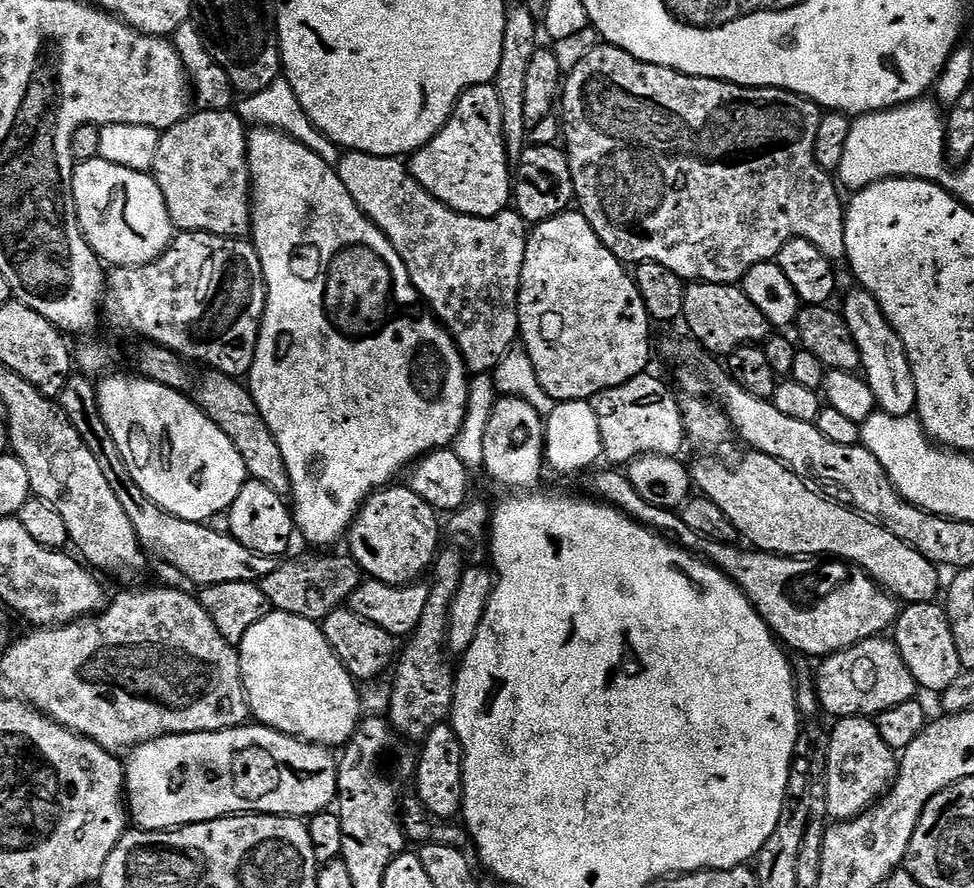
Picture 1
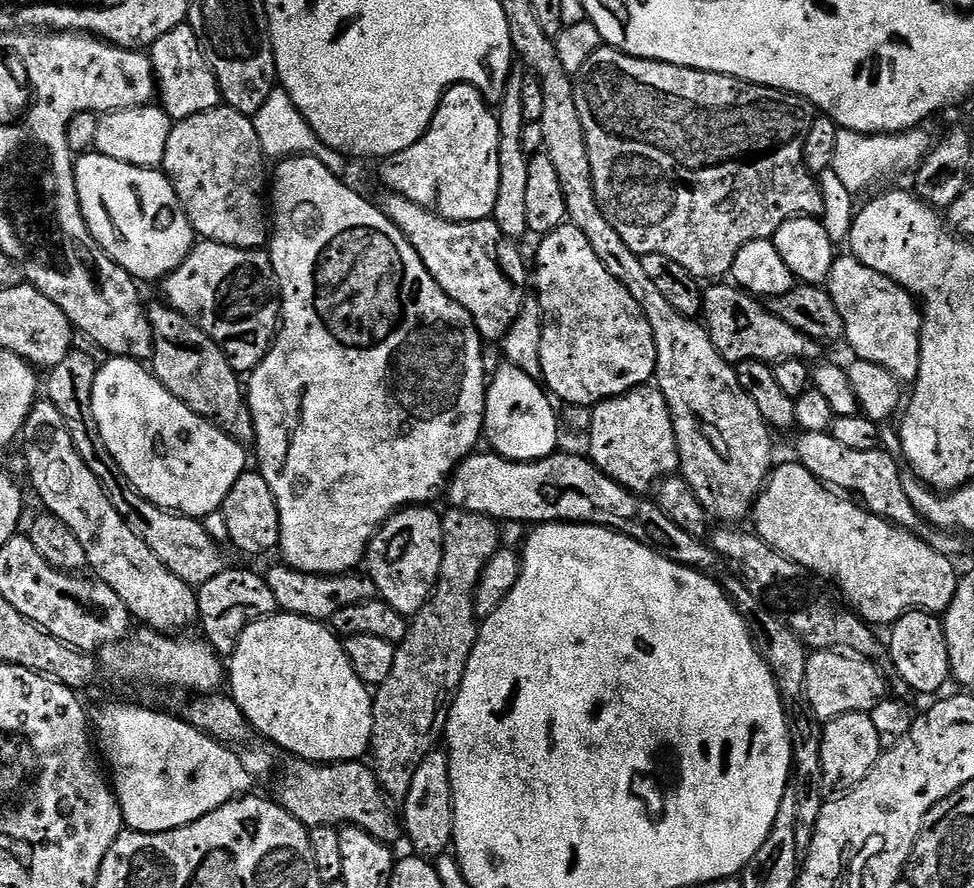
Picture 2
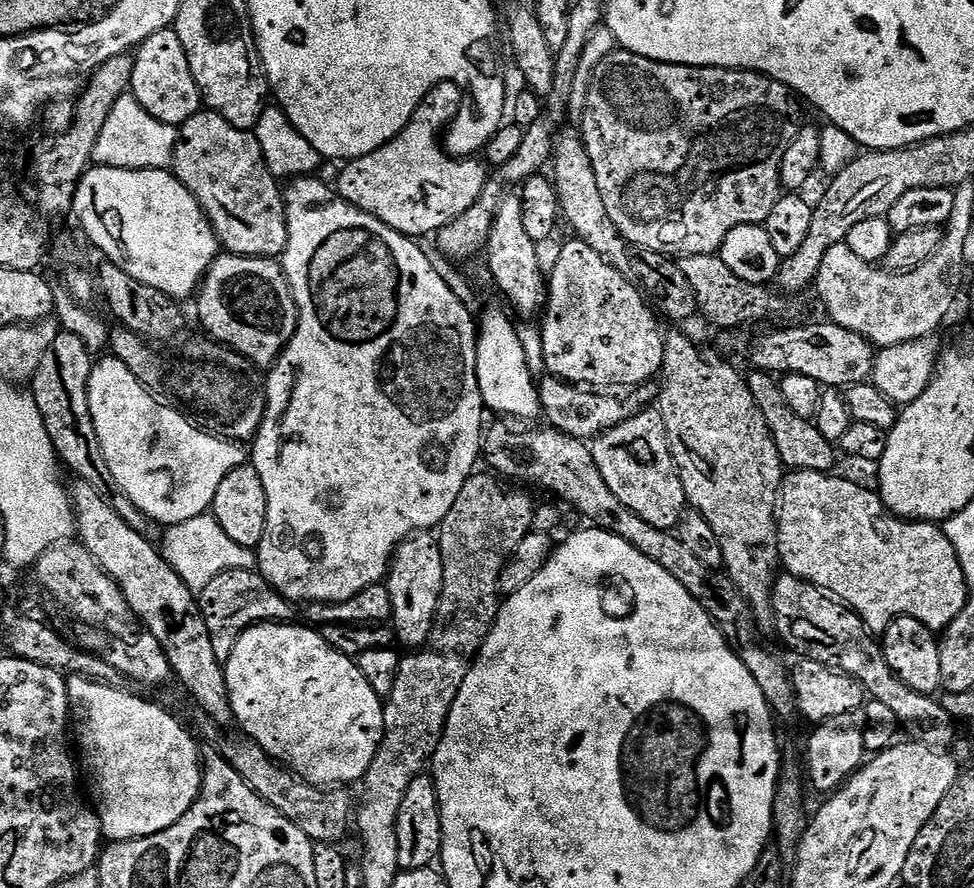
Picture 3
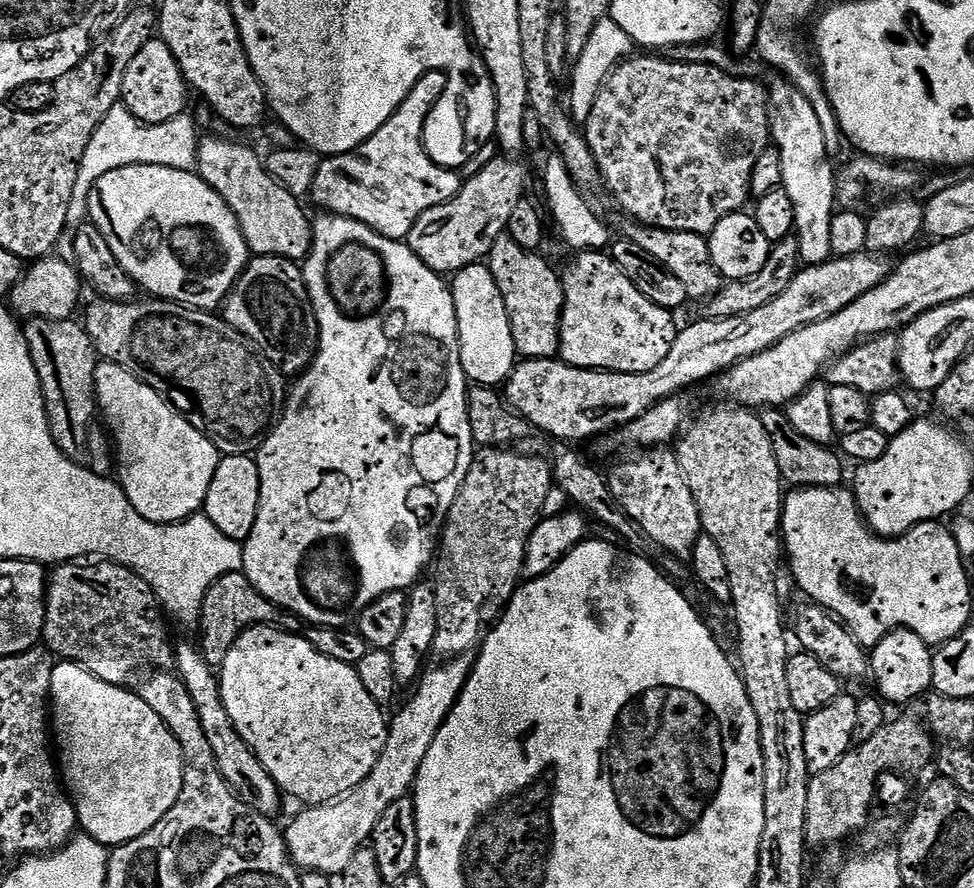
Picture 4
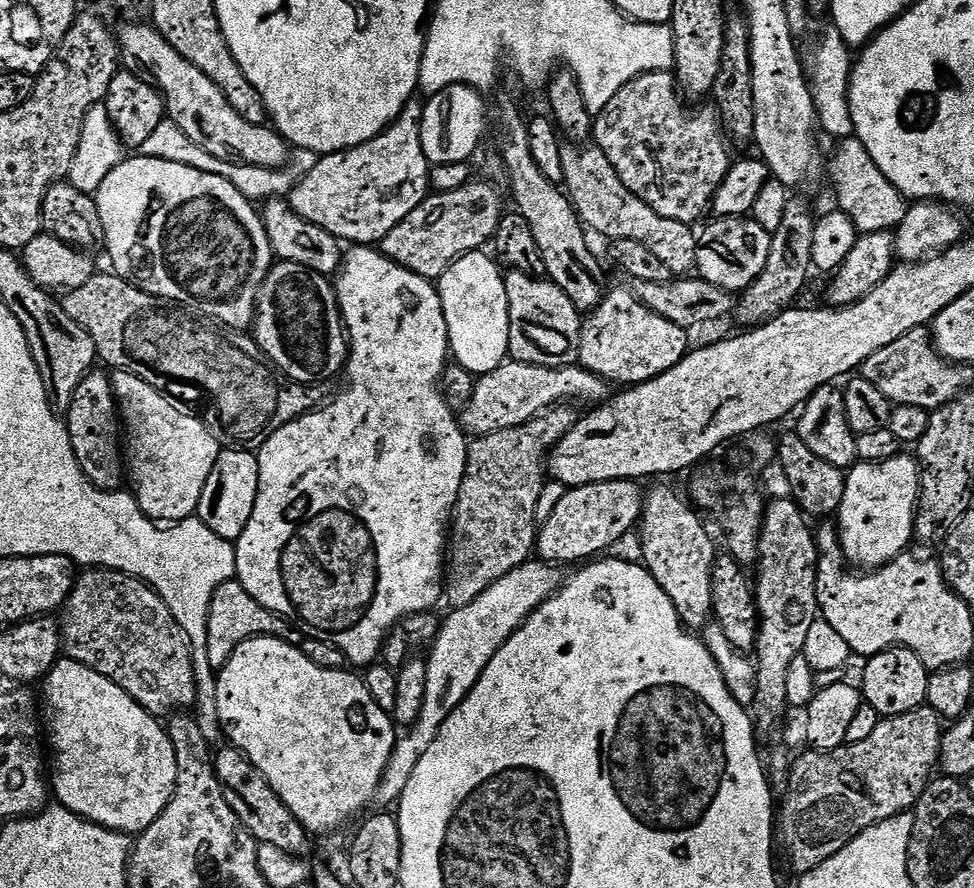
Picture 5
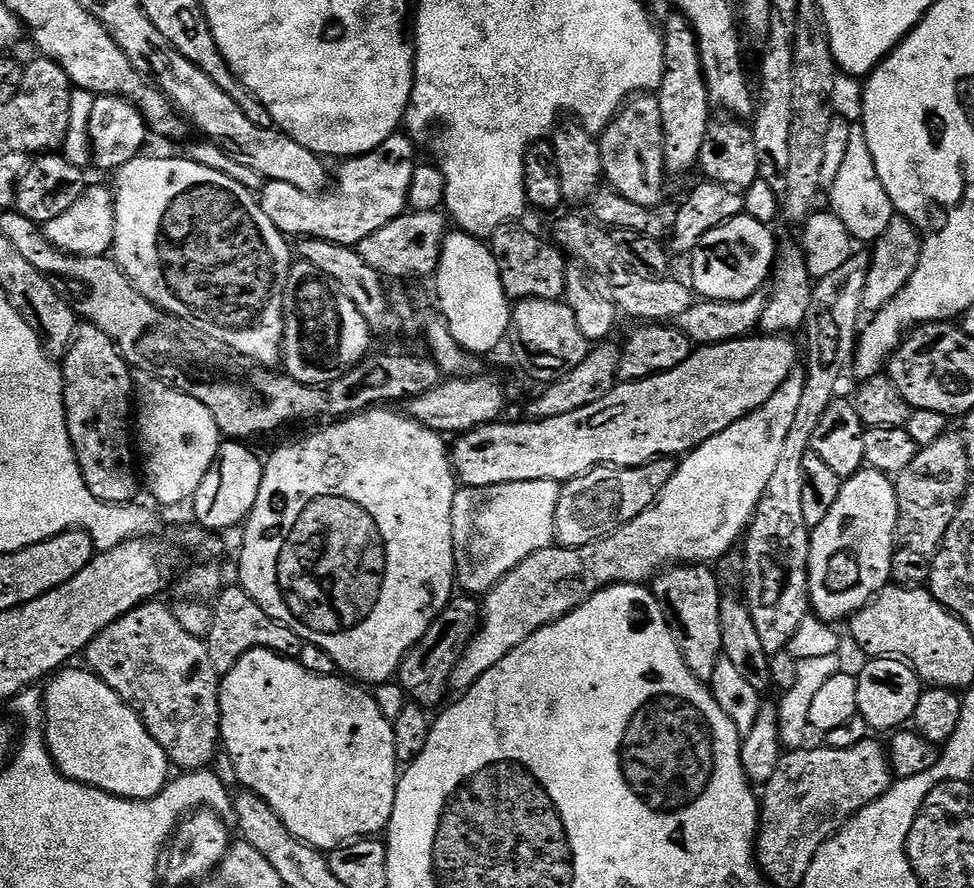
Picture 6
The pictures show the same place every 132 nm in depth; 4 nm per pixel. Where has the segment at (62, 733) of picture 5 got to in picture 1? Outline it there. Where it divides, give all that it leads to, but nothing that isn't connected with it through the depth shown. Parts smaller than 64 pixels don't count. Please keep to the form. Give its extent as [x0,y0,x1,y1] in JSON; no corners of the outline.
[124,722,338,832]

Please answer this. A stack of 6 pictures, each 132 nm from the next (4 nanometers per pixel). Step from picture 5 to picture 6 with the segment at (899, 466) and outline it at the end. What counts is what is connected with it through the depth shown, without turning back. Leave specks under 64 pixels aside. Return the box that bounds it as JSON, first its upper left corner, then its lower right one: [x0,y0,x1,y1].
[808,467,898,622]

